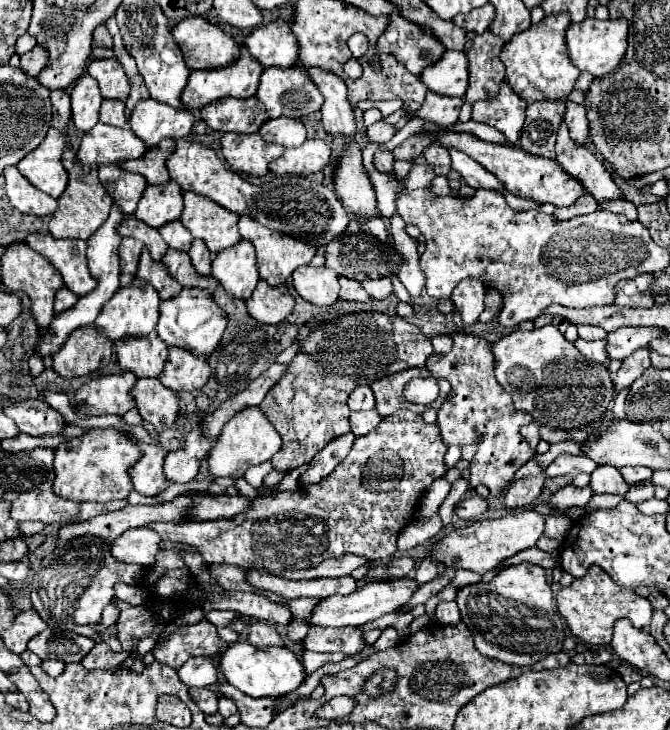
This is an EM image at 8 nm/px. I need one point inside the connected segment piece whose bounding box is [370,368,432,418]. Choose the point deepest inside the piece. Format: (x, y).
(388, 391)

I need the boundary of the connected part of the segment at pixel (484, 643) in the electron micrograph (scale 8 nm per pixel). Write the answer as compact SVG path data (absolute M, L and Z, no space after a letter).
M522 562L522 564L502 570L488 584L478 582L472 586L464 586L456 602L462 614L462 622L470 626L478 652L488 658L496 658L496 660L502 660L506 664L516 664L516 666L532 666L540 662L542 658L546 658L548 654L562 650L562 642L566 638L566 626L558 626L560 618L556 616L556 610L554 610L554 596L546 582L546 570L538 564Z

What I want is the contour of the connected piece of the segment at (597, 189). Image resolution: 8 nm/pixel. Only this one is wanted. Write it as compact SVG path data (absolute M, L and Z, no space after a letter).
M560 122L560 128L558 128L556 154L558 154L556 160L560 162L560 166L568 174L578 178L596 200L602 202L602 200L620 198L620 190L614 182L610 170L604 168L604 164L602 164L602 160L598 160L598 156L594 156L588 148L584 148L582 144L578 144L570 138L570 130L568 130L566 122Z

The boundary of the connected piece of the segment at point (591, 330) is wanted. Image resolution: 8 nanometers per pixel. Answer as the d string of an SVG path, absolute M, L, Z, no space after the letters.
M582 324L576 328L578 328L578 336L584 340L602 340L608 334L606 330L602 330L602 326L592 326L592 324Z

